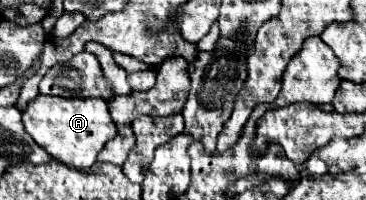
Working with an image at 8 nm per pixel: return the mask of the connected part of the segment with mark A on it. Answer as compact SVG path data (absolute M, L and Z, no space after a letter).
M39 94L27 102L27 108L23 110L23 126L53 158L81 168L91 168L105 142L117 134L103 98L57 98Z

